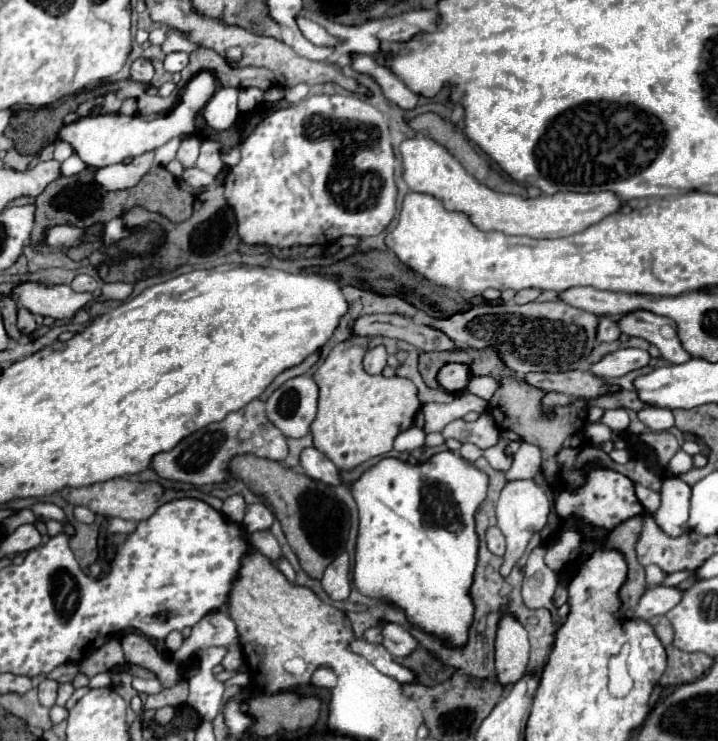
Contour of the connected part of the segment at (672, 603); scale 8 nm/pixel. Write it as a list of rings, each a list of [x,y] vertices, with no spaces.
[[[666,585],[650,587],[642,595],[638,609],[626,611],[626,617],[638,617],[638,619],[648,621],[650,617],[666,615],[672,607],[676,607],[682,601],[682,595],[684,595],[684,589],[680,589],[680,587],[666,587]]]

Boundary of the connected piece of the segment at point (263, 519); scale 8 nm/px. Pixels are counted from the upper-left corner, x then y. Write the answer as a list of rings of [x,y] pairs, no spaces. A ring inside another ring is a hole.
[[[254,503],[254,505],[248,505],[246,507],[246,517],[244,517],[242,525],[244,525],[244,529],[248,533],[268,531],[272,523],[274,523],[274,515],[272,515],[272,511],[266,505]]]

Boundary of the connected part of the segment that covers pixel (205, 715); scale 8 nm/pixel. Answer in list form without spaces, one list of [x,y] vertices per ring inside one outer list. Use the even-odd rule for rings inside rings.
[[[214,647],[212,653],[206,653],[206,657],[202,657],[201,650],[198,651],[196,658],[200,660],[200,673],[196,673],[188,681],[190,683],[188,705],[194,707],[204,721],[212,721],[222,709],[222,691],[224,691],[224,685],[216,681],[212,667],[222,663],[226,649]]]

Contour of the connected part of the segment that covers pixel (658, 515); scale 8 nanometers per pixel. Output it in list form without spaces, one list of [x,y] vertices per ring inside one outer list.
[[[666,477],[662,481],[662,505],[654,513],[658,526],[670,537],[678,537],[688,529],[690,485],[680,477]]]

